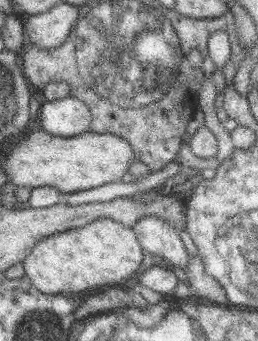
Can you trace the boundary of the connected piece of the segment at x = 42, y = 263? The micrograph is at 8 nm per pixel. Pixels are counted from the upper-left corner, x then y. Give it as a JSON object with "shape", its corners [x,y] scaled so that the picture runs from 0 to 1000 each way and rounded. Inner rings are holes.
{"shape":[[[415,636],[380,639],[147,704],[78,774],[136,850],[167,862],[271,862],[415,833],[461,839],[469,821],[500,836],[516,798],[550,768],[543,718],[508,666]]]}

